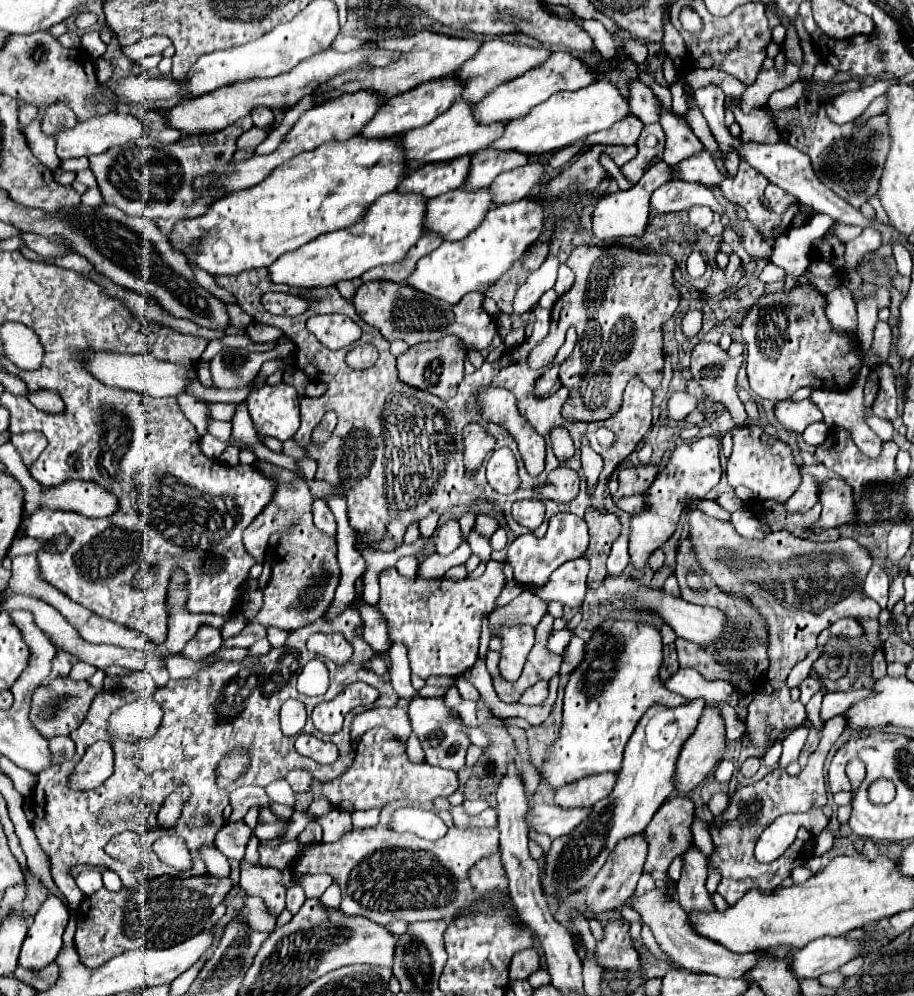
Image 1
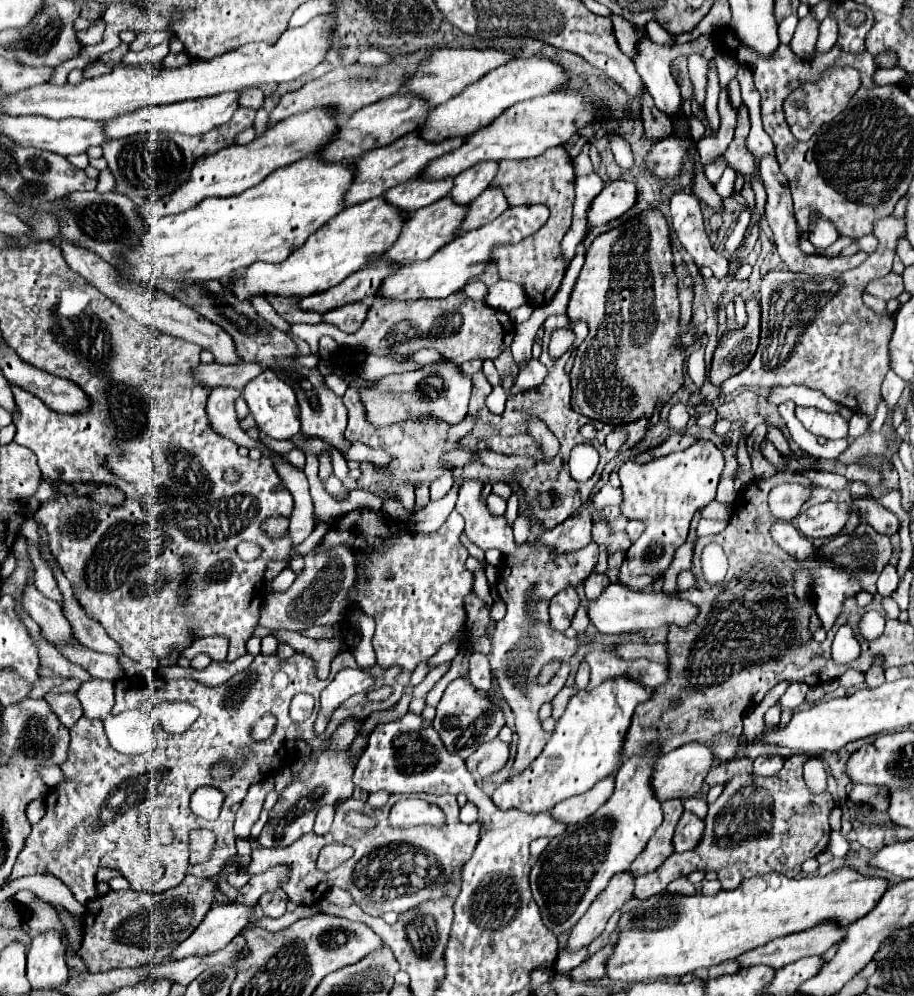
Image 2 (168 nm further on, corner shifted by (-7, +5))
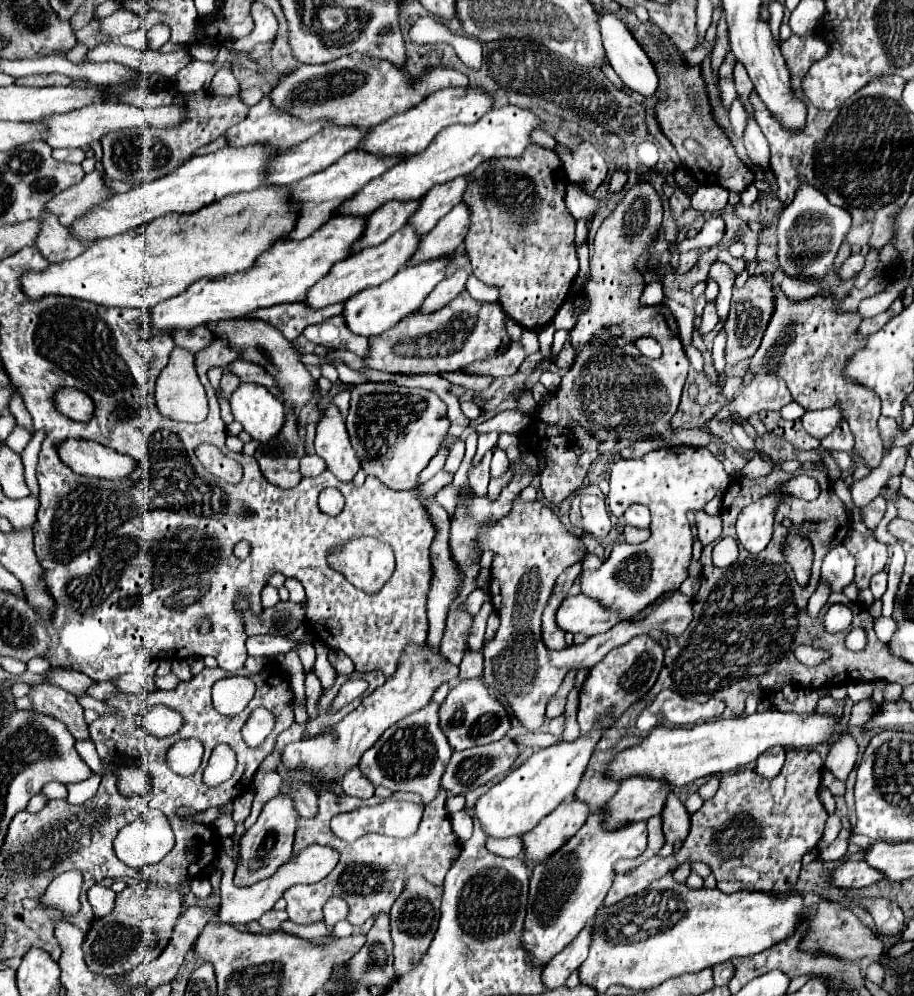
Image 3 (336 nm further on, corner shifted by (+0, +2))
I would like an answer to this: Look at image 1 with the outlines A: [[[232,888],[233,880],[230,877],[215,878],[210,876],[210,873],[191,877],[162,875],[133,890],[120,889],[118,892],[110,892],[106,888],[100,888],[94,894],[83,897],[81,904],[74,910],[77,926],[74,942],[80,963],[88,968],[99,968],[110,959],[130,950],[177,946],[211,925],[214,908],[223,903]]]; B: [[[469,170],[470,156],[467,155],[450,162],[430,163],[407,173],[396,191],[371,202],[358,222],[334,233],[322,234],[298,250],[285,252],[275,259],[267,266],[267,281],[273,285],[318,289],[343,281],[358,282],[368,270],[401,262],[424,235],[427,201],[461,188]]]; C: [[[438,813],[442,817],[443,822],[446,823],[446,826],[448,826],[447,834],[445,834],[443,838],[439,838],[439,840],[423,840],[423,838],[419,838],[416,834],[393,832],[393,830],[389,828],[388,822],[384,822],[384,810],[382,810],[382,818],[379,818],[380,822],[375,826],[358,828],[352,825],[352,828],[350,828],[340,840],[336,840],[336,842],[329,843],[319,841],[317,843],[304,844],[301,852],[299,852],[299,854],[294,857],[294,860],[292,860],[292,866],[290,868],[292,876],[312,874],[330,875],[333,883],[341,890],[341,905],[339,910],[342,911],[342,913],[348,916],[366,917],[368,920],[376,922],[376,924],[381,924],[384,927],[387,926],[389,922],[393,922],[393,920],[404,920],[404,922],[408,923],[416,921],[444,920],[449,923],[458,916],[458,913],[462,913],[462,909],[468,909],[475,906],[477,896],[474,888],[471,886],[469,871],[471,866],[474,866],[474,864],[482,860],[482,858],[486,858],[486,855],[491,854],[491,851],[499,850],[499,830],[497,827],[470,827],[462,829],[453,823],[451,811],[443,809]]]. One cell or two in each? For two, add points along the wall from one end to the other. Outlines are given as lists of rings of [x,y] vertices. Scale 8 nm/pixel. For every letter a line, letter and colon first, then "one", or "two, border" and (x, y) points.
A: one
B: two, border (396, 191), (419, 194), (426, 201)
C: one

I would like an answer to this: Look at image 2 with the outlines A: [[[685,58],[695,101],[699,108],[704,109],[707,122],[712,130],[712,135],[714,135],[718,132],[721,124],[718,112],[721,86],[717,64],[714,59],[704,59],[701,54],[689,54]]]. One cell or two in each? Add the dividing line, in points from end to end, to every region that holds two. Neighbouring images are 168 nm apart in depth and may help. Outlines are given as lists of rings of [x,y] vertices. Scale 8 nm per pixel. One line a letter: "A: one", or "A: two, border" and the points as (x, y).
A: two, border (708, 60), (706, 63), (707, 73), (703, 107)

